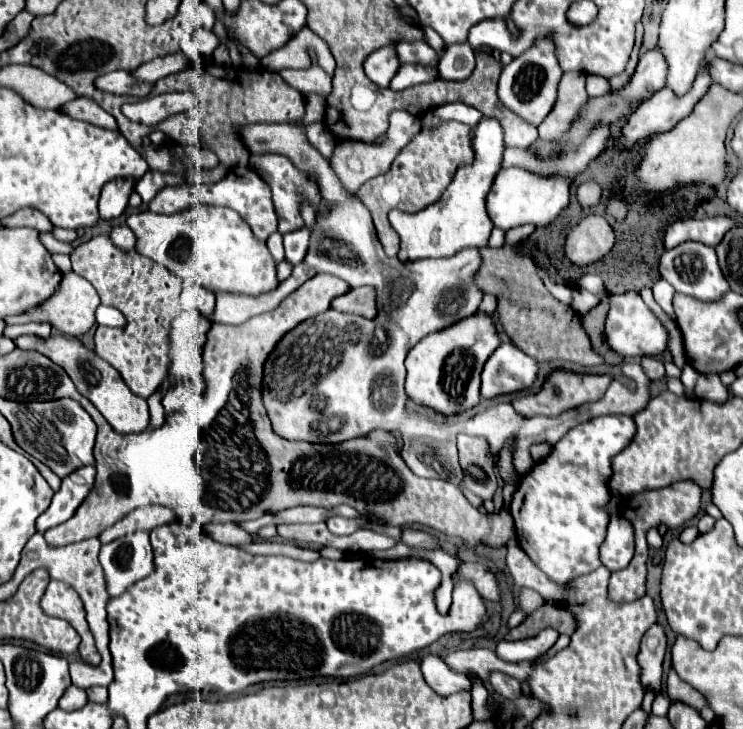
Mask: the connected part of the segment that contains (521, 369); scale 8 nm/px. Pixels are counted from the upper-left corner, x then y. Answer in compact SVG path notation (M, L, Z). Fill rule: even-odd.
M500 343L500 347L486 361L482 371L480 397L492 399L532 387L538 379L538 361L518 351L512 343Z

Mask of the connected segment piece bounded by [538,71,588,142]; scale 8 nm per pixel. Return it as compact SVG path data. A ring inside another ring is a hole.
M566 71L558 85L558 97L548 117L538 126L539 137L544 141L560 141L562 133L568 129L570 119L574 119L580 107L588 101L584 89L584 73Z

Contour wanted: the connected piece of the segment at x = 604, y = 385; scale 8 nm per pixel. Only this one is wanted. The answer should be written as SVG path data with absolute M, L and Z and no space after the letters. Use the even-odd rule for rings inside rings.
M556 371L548 377L548 381L544 383L540 393L528 395L528 397L522 397L522 399L514 399L512 405L518 413L522 413L526 417L530 417L530 415L556 417L556 415L560 415L568 409L576 409L580 405L598 401L604 395L604 391L608 389L610 381L612 379L608 375L576 375L576 373L570 373L570 371Z

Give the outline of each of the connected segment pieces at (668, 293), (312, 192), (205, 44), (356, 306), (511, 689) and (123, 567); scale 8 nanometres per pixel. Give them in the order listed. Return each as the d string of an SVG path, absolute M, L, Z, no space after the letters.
M662 279L652 287L652 293L654 293L654 299L656 299L656 303L670 315L670 317L674 317L674 313L672 313L672 295L674 295L674 289L670 287L670 283L664 283Z
M252 155L250 157L250 165L256 167L256 173L270 185L272 189L272 199L274 199L274 207L278 213L278 233L290 233L296 229L304 227L304 219L300 215L300 207L302 201L310 202L313 207L320 205L322 195L320 195L320 187L316 187L316 183L306 177L306 174L299 171L296 165L292 163L290 157L286 155Z
M200 27L200 29L196 29L194 35L192 35L192 43L194 43L194 51L196 51L196 53L200 53L200 55L210 55L210 53L216 49L218 39L216 39L216 35L214 35L212 31Z
M356 287L332 299L330 307L342 313L354 313L366 319L374 319L376 317L376 293L372 291L372 287Z
M492 671L490 677L488 677L492 689L500 695L504 695L506 699L516 699L520 693L522 693L522 687L520 687L520 681L502 673L502 671Z
M146 531L120 537L100 549L106 591L110 599L126 593L134 583L148 577L154 569L154 555Z

